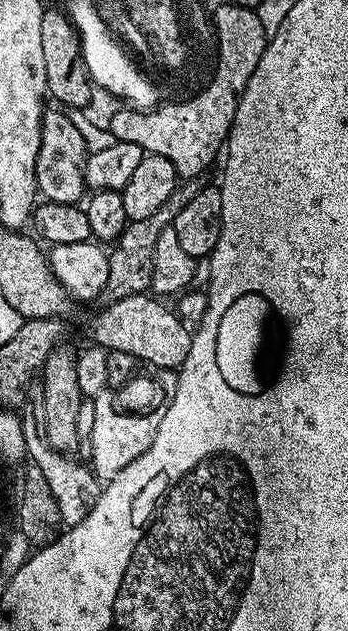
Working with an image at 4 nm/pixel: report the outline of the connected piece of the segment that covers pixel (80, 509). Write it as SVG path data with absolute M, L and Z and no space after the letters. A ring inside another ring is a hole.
M33 399L33 402L31 401L19 413L28 460L43 471L43 476L47 479L48 486L51 487L51 492L59 506L62 524L67 527L78 525L98 502L103 488L102 482L88 464L82 463L76 456L60 453L51 447L51 443L47 441L47 431L43 427L43 411L40 400ZM80 463L85 465L80 465Z

